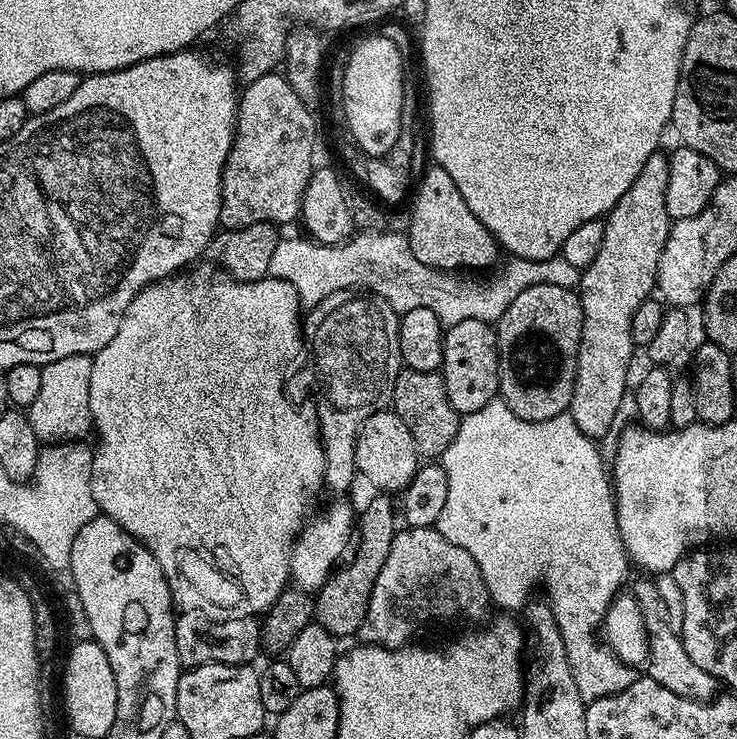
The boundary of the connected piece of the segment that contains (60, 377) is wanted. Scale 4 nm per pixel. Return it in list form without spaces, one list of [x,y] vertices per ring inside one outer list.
[[[70,354],[70,358],[58,358],[42,367],[42,387],[38,398],[26,410],[34,434],[48,444],[80,442],[93,431],[90,414],[90,366],[92,356]]]

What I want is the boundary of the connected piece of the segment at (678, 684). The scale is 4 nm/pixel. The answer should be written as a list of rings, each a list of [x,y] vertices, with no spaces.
[[[648,576],[641,577],[636,580],[634,578],[631,581],[631,584],[633,584],[632,587],[630,584],[630,593],[639,602],[640,612],[642,612],[646,632],[649,636],[649,650],[644,665],[645,675],[649,676],[652,681],[658,682],[666,690],[671,690],[674,694],[678,694],[679,697],[701,702],[713,699],[720,690],[718,689],[720,687],[719,680],[691,661],[690,656],[686,654],[686,648],[677,629],[670,626],[670,610],[667,609],[667,603],[658,591],[655,579]]]

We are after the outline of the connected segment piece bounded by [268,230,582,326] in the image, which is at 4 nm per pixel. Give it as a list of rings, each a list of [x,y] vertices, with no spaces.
[[[392,230],[361,231],[344,243],[333,245],[317,244],[311,238],[303,239],[282,238],[278,246],[274,246],[274,258],[270,258],[268,267],[268,275],[294,286],[301,305],[315,306],[330,294],[357,288],[383,298],[397,314],[415,308],[434,310],[445,326],[467,320],[499,321],[522,290],[530,290],[530,286],[535,284],[575,289],[582,275],[581,269],[570,266],[570,262],[557,254],[549,260],[509,259],[509,264],[501,272],[493,271],[488,281],[459,280],[459,275],[441,272],[418,262],[410,250],[407,235],[400,233],[399,236]]]

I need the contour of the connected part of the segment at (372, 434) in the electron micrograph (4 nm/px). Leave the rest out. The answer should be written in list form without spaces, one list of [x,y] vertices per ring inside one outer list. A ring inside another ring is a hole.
[[[394,410],[370,414],[356,436],[354,462],[359,479],[370,483],[384,494],[400,494],[414,478],[418,467],[416,443],[410,429]]]

